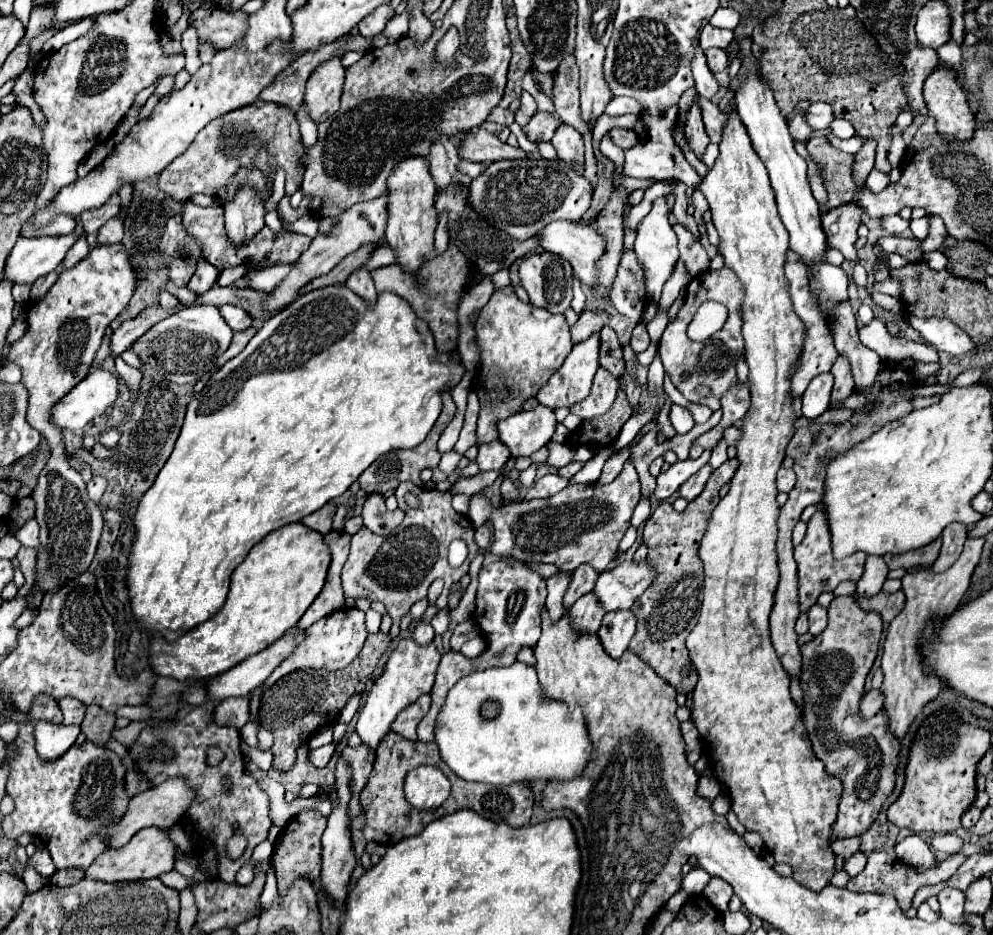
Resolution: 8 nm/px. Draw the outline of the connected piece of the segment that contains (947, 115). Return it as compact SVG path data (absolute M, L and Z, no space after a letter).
M948 66L936 68L936 72L924 82L924 100L930 116L936 120L938 134L944 140L968 140L976 130L974 112L968 108L966 94L960 88L954 70Z

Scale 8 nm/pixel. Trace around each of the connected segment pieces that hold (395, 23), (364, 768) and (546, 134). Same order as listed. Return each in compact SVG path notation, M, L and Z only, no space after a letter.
M406 8L402 13L396 14L396 16L387 23L383 34L395 40L406 37L409 30L409 13L410 9Z
M360 744L356 748L346 746L342 752L344 758L348 758L350 766L352 766L352 800L350 800L350 816L358 816L360 814L360 806L358 806L358 798L360 792L368 780L368 774L372 770L372 762L374 762L374 754L372 750L368 750L368 746Z
M536 112L532 116L532 120L526 124L524 132L530 140L534 142L540 142L540 140L550 140L552 134L558 130L558 126L562 124L560 118L554 118L554 114L548 114L548 112Z

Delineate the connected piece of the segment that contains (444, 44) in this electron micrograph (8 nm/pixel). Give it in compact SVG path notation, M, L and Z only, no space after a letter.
M452 26L436 46L438 62L444 62L446 66L452 68L454 66L452 60L454 60L454 52L458 50L458 44L460 44L460 36L458 36L458 30Z

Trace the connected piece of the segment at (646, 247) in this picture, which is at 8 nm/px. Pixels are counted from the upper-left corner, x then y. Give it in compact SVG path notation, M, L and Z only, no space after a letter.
M660 196L652 202L652 210L648 212L648 216L636 228L634 250L636 250L636 256L646 266L646 290L648 290L648 298L654 300L654 302L658 302L658 298L662 294L662 286L670 278L670 274L674 270L674 264L678 260L678 238L672 230L668 214L670 214L670 208L666 204L666 196Z

